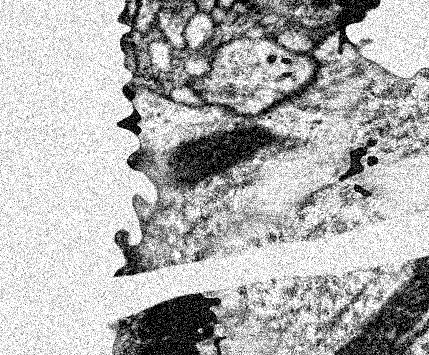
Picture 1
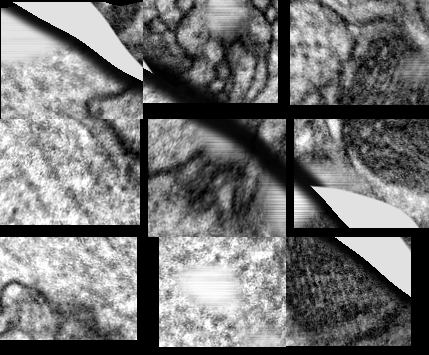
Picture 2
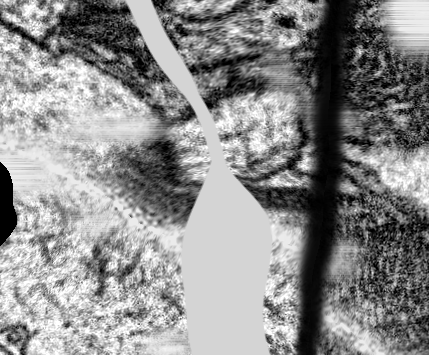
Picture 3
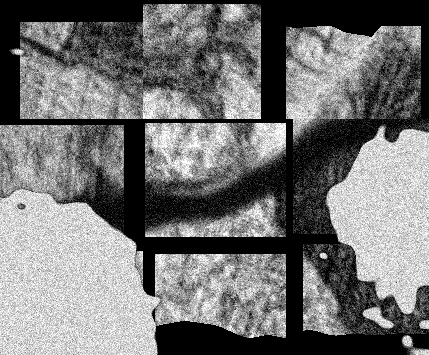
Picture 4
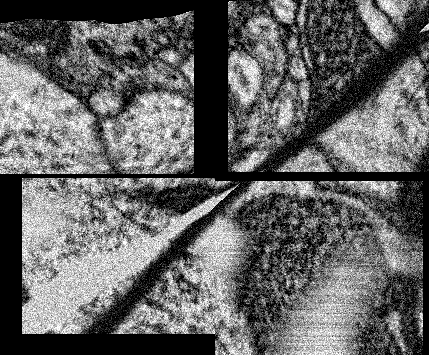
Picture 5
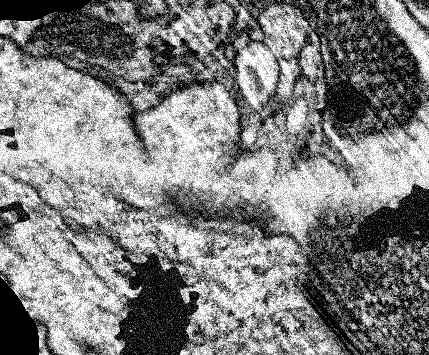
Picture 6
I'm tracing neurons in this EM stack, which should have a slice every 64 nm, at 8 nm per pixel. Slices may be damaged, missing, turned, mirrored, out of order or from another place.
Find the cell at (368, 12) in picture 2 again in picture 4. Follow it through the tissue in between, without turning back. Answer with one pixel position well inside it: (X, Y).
(307, 46)

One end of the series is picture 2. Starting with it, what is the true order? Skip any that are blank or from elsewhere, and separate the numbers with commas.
2, 4, 3, 6, 5, 1

